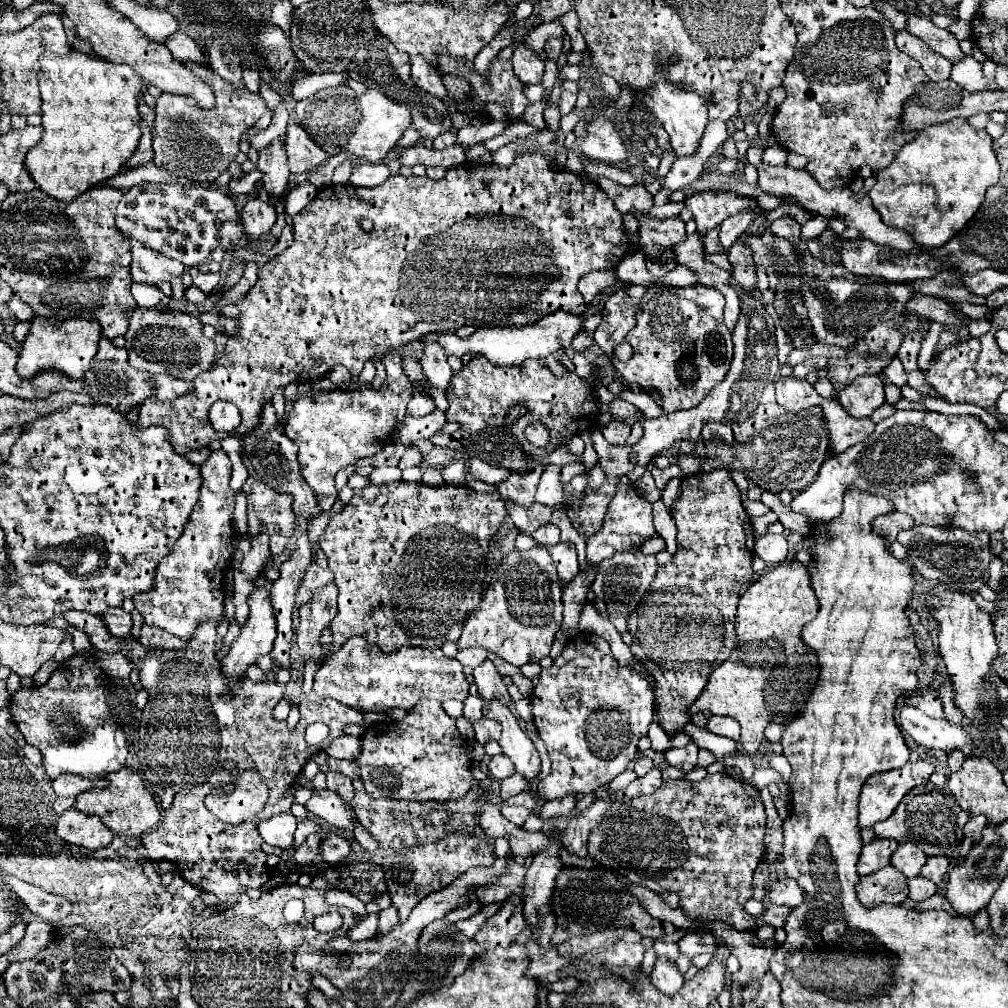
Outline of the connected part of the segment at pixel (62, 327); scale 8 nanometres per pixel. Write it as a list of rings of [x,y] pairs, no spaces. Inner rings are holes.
[[[32,318],[32,328],[22,342],[22,350],[18,356],[16,372],[20,378],[34,378],[40,370],[58,370],[72,380],[80,380],[88,368],[90,360],[98,350],[102,328],[94,318],[68,318],[68,320],[52,320],[52,318]]]

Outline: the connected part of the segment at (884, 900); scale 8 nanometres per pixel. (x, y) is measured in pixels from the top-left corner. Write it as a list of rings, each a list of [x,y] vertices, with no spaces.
[[[886,866],[874,874],[862,876],[856,884],[858,900],[866,908],[880,904],[902,904],[908,898],[906,876],[902,876],[894,866]]]

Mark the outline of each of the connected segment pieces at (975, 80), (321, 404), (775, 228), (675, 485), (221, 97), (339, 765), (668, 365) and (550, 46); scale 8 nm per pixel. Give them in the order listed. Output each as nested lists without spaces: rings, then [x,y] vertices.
[[[964,54],[964,58],[960,62],[952,62],[950,78],[968,92],[978,92],[978,90],[986,90],[986,88],[998,90],[996,82],[988,82],[982,76],[982,64],[972,54]]]
[[[390,352],[382,358],[382,362],[386,368],[390,368],[390,380],[384,382],[382,390],[332,390],[318,396],[298,398],[286,412],[284,432],[298,446],[302,476],[316,492],[323,511],[330,511],[336,501],[336,472],[348,464],[354,464],[358,458],[378,454],[392,442],[392,432],[406,416],[406,404],[412,396],[412,382],[404,378],[404,370],[400,366],[402,358]]]
[[[782,216],[782,218],[774,220],[770,224],[770,230],[772,230],[772,234],[786,238],[792,244],[792,248],[796,252],[800,252],[798,250],[798,244],[800,244],[800,224],[794,220],[794,216]]]
[[[670,478],[668,484],[666,484],[664,490],[662,490],[662,502],[664,502],[668,508],[670,508],[672,502],[680,496],[680,480],[682,480],[682,478]]]
[[[186,62],[206,84],[212,86],[216,94],[216,106],[214,108],[200,108],[196,106],[196,100],[186,96],[174,96],[174,94],[162,94],[156,100],[156,128],[152,138],[154,148],[154,164],[158,168],[166,168],[168,172],[176,176],[188,176],[192,180],[216,180],[222,170],[228,168],[228,164],[238,154],[240,134],[246,132],[254,122],[258,122],[266,114],[266,104],[262,96],[252,94],[248,90],[236,90],[230,82],[222,80],[218,74]]]
[[[328,758],[328,766],[330,770],[336,770],[344,776],[348,776],[350,780],[360,780],[360,772],[358,772],[358,766],[354,760],[334,760],[334,758]]]
[[[664,284],[654,288],[654,292],[650,290],[636,312],[636,326],[626,338],[634,350],[632,358],[620,362],[616,356],[610,356],[616,376],[628,384],[640,384],[642,392],[658,394],[662,412],[666,414],[698,406],[712,386],[728,374],[732,362],[732,332],[722,320],[724,296],[716,288],[710,288],[714,302],[710,302],[710,308],[704,308],[690,300],[690,290]]]
[[[550,38],[550,40],[546,42],[546,46],[544,46],[544,52],[548,54],[548,58],[550,58],[550,60],[558,62],[558,60],[560,60],[560,56],[562,56],[562,38]]]

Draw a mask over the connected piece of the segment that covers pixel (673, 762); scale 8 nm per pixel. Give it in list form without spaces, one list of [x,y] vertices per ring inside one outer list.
[[[690,742],[684,748],[672,748],[666,752],[666,760],[670,762],[670,766],[678,768],[678,770],[686,770],[690,772],[696,764],[696,756],[698,756],[698,746],[694,742]]]

